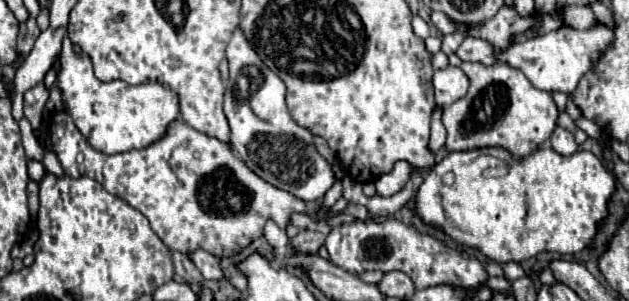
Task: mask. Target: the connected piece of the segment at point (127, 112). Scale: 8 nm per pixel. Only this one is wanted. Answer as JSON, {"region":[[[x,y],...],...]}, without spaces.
{"region":[[[68,38],[62,40],[62,54],[60,54],[60,64],[58,64],[60,72],[58,72],[58,86],[62,90],[64,96],[64,104],[68,114],[72,116],[76,128],[86,136],[86,140],[96,148],[102,150],[104,154],[118,154],[118,152],[130,152],[130,150],[140,150],[146,148],[154,142],[158,142],[170,128],[172,122],[176,122],[182,114],[180,114],[180,102],[178,102],[178,94],[170,88],[164,88],[162,84],[138,84],[132,86],[128,82],[122,80],[114,80],[114,82],[100,82],[94,76],[92,64],[88,60],[88,56],[84,54],[74,54],[74,46]]]}

